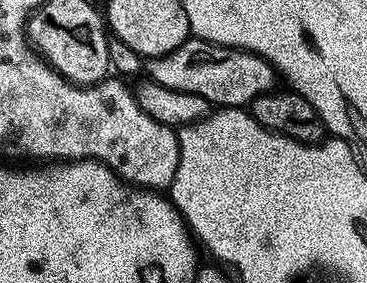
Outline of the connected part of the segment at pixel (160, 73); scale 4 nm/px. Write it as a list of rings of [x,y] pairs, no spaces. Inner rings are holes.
[[[188,38],[171,53],[143,58],[141,70],[150,81],[162,87],[171,91],[192,92],[221,108],[248,105],[260,95],[270,93],[276,87],[277,79],[275,68],[251,51],[213,45],[196,38]]]

